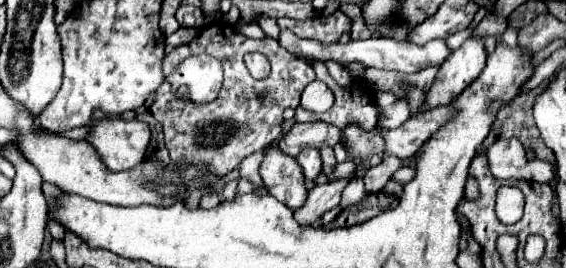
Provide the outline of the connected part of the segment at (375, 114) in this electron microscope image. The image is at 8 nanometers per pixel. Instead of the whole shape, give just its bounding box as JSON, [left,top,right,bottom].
[295,62,379,128]

